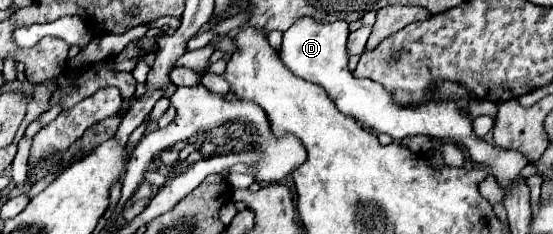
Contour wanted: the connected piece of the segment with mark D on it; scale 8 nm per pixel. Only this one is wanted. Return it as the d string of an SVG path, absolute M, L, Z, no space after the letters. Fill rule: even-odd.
M300 18L294 22L290 30L284 32L284 42L280 48L280 60L292 74L298 78L304 78L312 84L324 86L328 96L336 102L336 106L356 118L362 126L372 128L374 132L384 132L390 134L396 142L414 136L414 134L426 134L432 138L444 138L452 140L460 146L466 148L470 158L474 162L482 162L492 166L494 176L500 184L512 182L516 174L528 164L528 160L514 150L498 150L492 144L486 144L480 140L474 130L472 130L472 118L468 116L468 108L460 102L454 100L444 100L444 102L422 102L414 106L400 106L394 102L390 92L384 90L384 86L374 84L372 80L360 80L354 78L352 72L348 70L348 54L346 54L346 38L348 38L348 22L316 22L314 18Z

